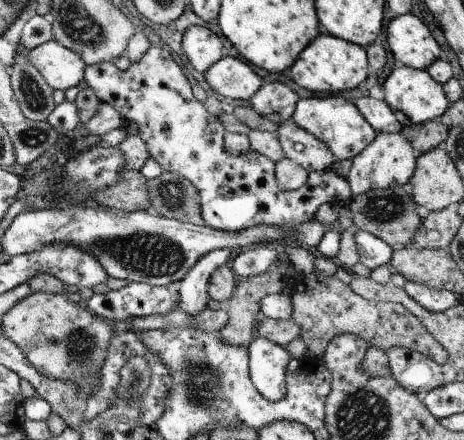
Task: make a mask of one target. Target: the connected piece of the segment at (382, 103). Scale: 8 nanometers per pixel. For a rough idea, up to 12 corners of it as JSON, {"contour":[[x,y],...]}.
{"contour":[[371,96],[355,107],[377,134],[400,133],[402,125],[385,100]]}

